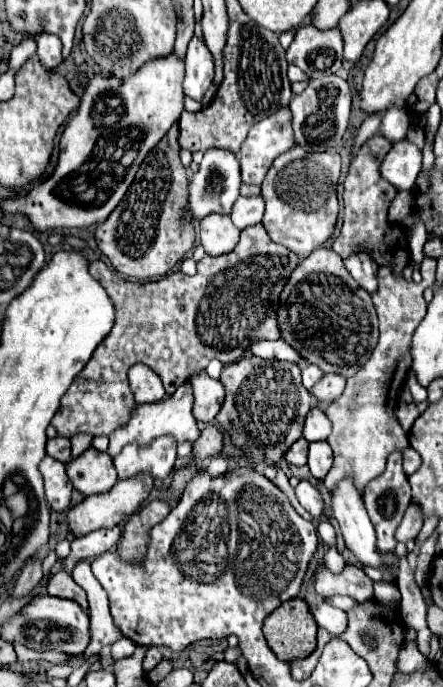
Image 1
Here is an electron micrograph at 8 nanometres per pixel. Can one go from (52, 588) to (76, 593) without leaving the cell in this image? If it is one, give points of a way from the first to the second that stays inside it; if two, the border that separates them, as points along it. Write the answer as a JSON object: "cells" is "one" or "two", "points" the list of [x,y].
{"cells":"one","points":[[66,584]]}

